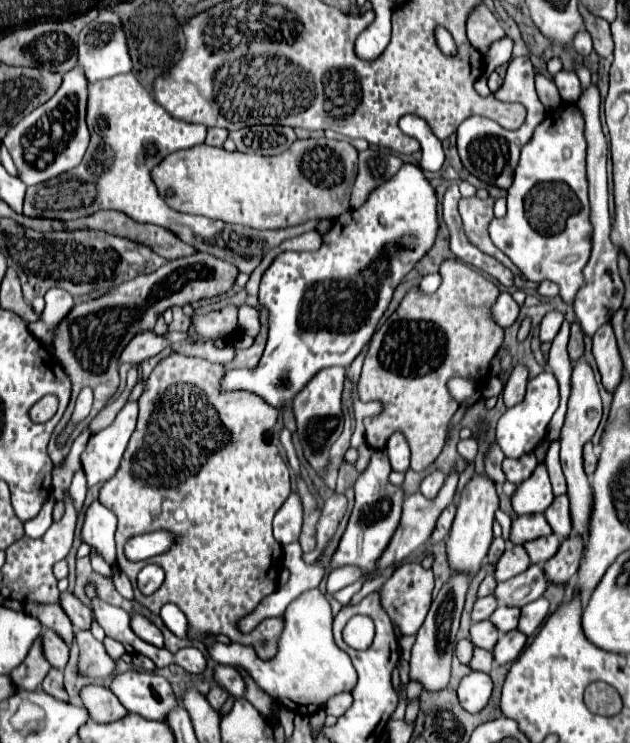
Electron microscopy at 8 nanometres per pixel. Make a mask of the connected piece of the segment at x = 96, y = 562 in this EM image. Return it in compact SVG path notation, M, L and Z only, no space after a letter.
M92 548L92 552L90 552L90 558L92 558L92 568L96 570L96 572L100 572L102 576L112 576L112 568L110 568L110 564Z

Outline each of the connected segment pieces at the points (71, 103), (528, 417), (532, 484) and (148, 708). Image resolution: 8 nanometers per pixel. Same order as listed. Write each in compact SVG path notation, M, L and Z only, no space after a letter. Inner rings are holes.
M72 68L64 74L62 86L46 104L38 106L8 130L4 144L18 168L18 174L34 178L34 184L40 184L80 164L90 140L86 128L86 88L88 82L86 78L82 78L82 72L78 68Z
M542 372L528 382L526 398L518 406L506 408L506 412L498 420L496 440L498 440L500 448L504 450L504 454L508 458L520 458L520 456L532 452L546 438L548 422L550 422L552 414L556 412L556 408L558 408L558 382L554 378L554 374Z
M538 464L536 470L532 472L532 476L516 486L510 500L512 500L512 510L516 514L540 514L540 512L544 512L554 500L546 466Z
M128 670L116 674L110 690L128 712L140 714L148 720L166 722L170 710L178 706L176 694L164 676L144 670Z

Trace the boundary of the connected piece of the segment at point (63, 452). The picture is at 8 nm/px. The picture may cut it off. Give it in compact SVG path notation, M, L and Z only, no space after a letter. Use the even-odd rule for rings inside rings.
M54 434L54 438L52 438L52 440L50 440L50 444L48 444L48 454L50 454L50 458L52 458L54 466L58 466L58 464L62 464L62 462L64 462L62 458L66 458L66 456L68 456L70 446L72 446L72 442L68 440L64 448L58 448L58 446L56 446L56 434Z

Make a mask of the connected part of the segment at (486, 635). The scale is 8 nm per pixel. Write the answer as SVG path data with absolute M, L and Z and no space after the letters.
M490 620L472 624L472 628L470 628L470 642L478 648L492 650L494 644L498 642L498 638L500 638L500 634L498 634L498 630L494 630L494 624Z

